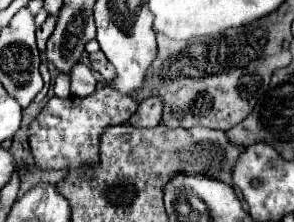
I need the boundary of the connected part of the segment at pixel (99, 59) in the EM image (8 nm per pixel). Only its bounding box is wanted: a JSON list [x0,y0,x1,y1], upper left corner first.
[89,50,115,82]

